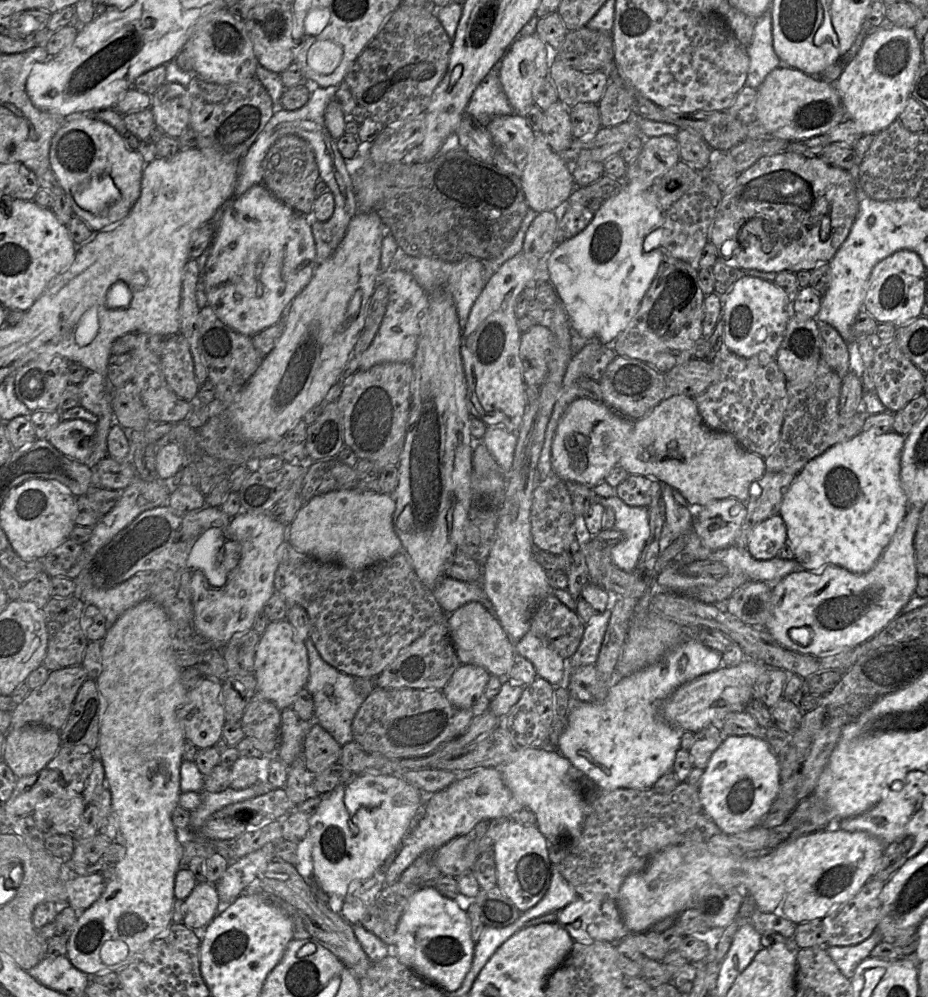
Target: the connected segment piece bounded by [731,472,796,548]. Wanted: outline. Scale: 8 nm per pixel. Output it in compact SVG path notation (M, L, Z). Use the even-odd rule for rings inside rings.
M765 472L758 481L752 483L750 498L746 502L747 514L731 546L746 548L754 527L767 518L779 513L783 498L795 477L796 475L789 473Z

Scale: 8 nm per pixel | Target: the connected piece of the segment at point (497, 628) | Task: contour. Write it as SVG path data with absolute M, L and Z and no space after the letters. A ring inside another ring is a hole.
M469 602L448 616L449 634L462 665L483 667L492 676L505 679L512 668L514 645L494 612L480 602Z

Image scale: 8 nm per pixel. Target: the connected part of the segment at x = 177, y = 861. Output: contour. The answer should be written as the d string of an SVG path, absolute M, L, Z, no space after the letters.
M145 600L138 605L128 609L110 627L101 642L102 671L96 679L96 685L100 695L100 731L97 746L98 758L101 760L106 778L106 787L111 792L112 814L117 823L117 835L112 842L118 842L126 848L124 858L117 863L112 878L107 881L106 887L101 896L87 909L78 913L78 919L67 942L66 955L72 965L78 970L95 976L104 972L119 972L128 966L137 954L144 950L153 940L162 935L172 924L172 909L174 900L174 883L177 871L181 868L183 856L183 844L178 839L178 834L173 825L171 816L174 809L179 806L178 800L180 790L180 767L182 764L182 752L185 744L185 737L181 725L177 719L177 710L184 704L187 690L180 681L179 668L174 660L171 649L171 637L169 633L169 620L157 603Z

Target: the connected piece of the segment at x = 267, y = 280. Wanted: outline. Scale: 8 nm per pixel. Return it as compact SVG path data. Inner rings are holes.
M256 184L238 197L215 228L214 246L205 269L208 305L233 330L254 336L279 322L284 308L310 282L316 264L316 246L310 215L296 212L277 199L264 184Z

